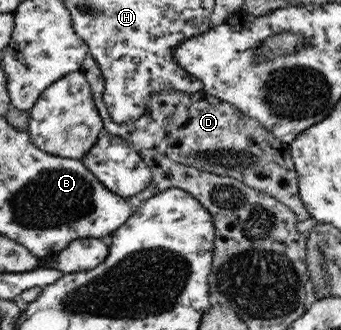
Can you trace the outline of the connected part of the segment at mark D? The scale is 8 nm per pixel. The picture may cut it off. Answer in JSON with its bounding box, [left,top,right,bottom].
[83,54,312,221]

